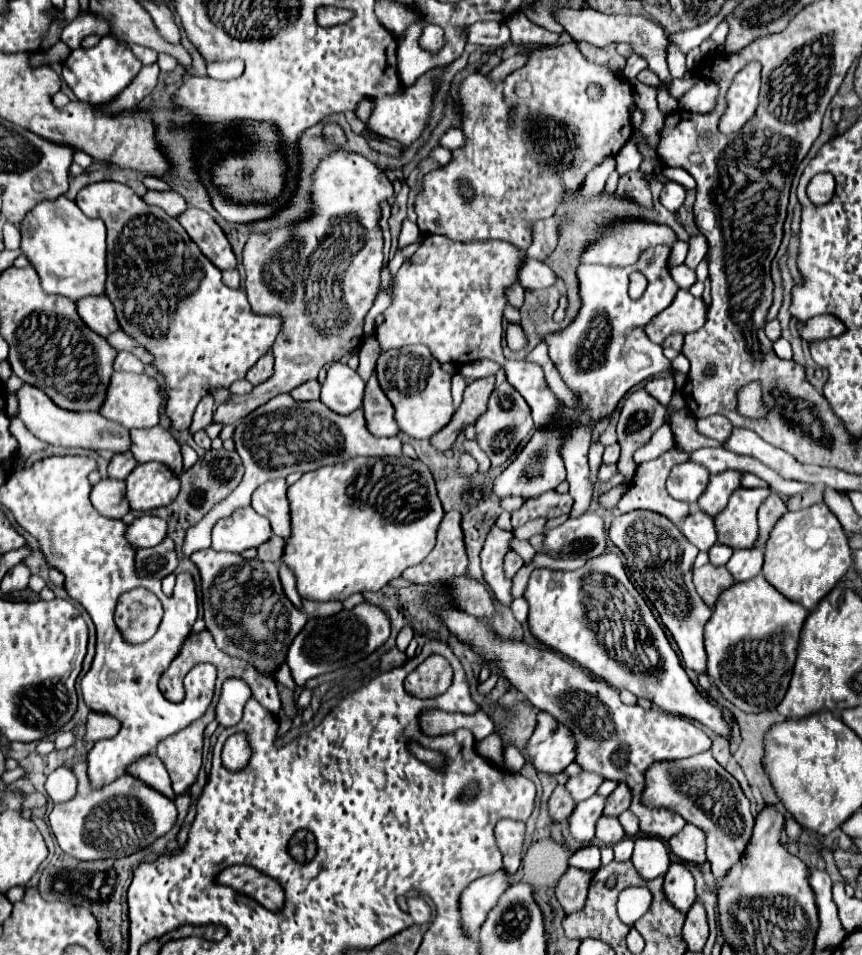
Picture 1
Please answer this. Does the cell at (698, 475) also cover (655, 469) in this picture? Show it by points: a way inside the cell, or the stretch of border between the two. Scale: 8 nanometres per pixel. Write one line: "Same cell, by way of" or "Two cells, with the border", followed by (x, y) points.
Two cells, with the border (691, 461), (678, 464), (672, 468), (667, 479), (667, 491), (672, 498), (691, 504), (694, 507)

